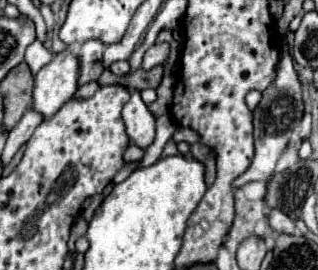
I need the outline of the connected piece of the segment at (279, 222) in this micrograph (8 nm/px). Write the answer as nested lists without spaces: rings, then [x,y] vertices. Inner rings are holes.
[[[272,209],[272,211],[270,211],[270,215],[268,215],[268,219],[270,219],[270,227],[272,227],[276,233],[300,235],[300,233],[298,233],[298,229],[296,229],[296,225],[294,225],[294,221],[292,221],[288,215],[284,215],[282,211]]]

